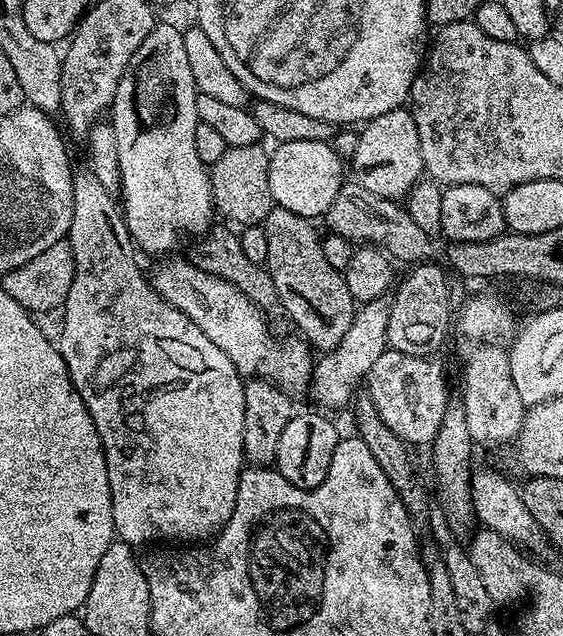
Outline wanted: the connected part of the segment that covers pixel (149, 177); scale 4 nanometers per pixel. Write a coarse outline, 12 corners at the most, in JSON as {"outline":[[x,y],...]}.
{"outline":[[157,23],[109,110],[147,253],[213,225],[183,29]]}

